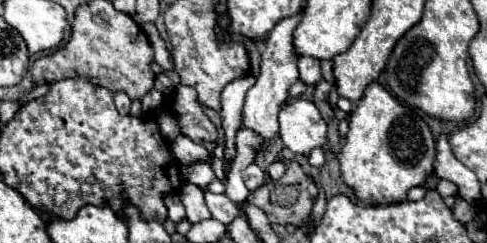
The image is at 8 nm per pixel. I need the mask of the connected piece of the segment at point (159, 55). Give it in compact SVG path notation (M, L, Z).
M154 24L144 26L144 32L148 34L148 38L150 38L150 42L152 42L152 48L154 48L154 60L156 60L156 64L158 64L164 72L172 70L174 66L172 66L172 62L170 62L170 58L168 58L166 44L162 42L162 38L160 38L160 36L158 36L158 32L156 32L156 26L154 26Z

